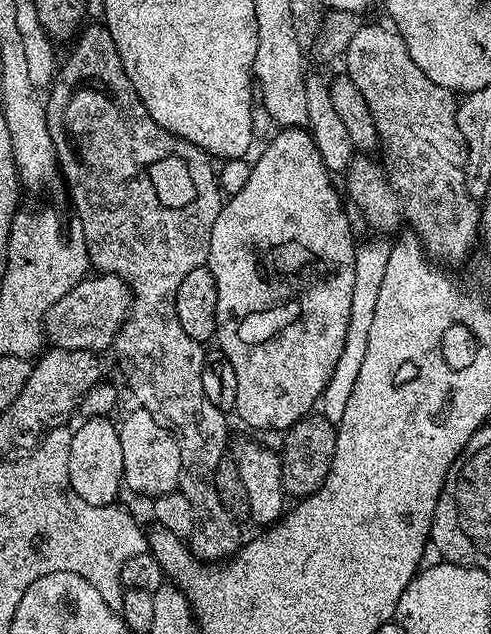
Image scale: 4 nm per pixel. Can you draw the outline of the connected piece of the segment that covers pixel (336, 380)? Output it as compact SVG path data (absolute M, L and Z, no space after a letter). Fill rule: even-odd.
M375 237L368 243L360 242L355 249L355 276L353 277L353 306L349 309L349 329L345 333L345 349L337 359L337 369L329 385L325 385L321 400L321 414L329 422L338 425L345 413L345 405L353 394L353 384L357 381L357 372L365 362L365 345L369 342L369 329L373 326L373 312L377 306L377 292L381 290L381 281L385 277L385 264L389 261L391 243L386 238Z

